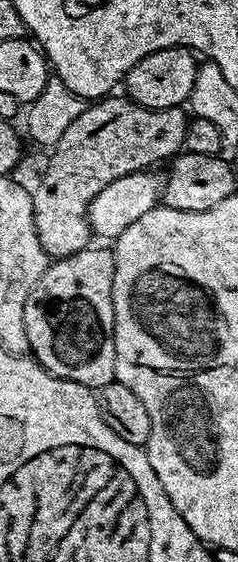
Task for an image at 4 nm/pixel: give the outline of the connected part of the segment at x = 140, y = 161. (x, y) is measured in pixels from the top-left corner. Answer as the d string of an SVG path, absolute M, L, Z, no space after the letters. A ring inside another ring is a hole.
M103 97L100 103L84 106L82 113L77 117L75 121L67 129L65 133L61 134L60 140L50 148L49 154L51 154L51 160L47 163L47 168L43 171L43 176L39 179L39 184L33 187L33 194L31 200L33 201L33 221L35 222L35 229L37 231L37 237L39 238L39 244L41 249L52 260L64 259L69 257L73 253L78 251L84 251L89 246L93 239L93 232L89 221L87 220L87 210L89 205L93 201L93 197L97 197L97 193L101 193L101 189L105 189L105 185L109 185L109 181L117 181L117 177L125 177L129 173L134 171L141 171L144 169L154 168L154 163L159 163L170 160L172 157L180 154L183 142L185 141L185 133L187 132L187 125L189 122L189 115L183 107L170 107L169 109L149 109L148 107L142 107L139 103L136 103L134 99L128 99L126 97L120 97L120 99L111 99L115 97Z

